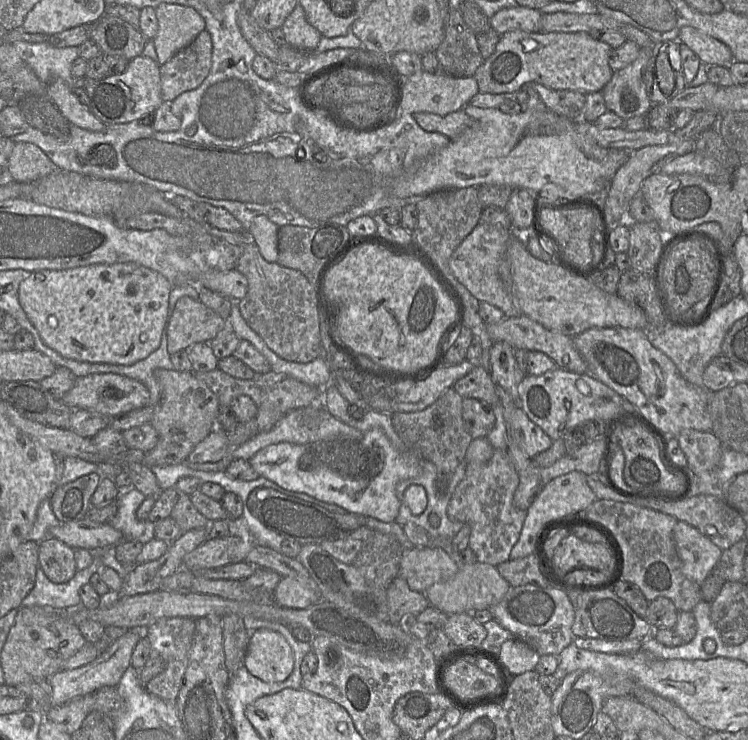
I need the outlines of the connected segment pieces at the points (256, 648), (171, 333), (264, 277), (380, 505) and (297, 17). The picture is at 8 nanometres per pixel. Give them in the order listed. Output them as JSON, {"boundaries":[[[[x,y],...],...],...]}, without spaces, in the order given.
{"boundaries":[[[[258,629],[251,635],[244,667],[262,681],[283,682],[294,668],[293,650],[278,632]]],[[[178,299],[167,323],[167,348],[170,355],[187,350],[199,342],[210,343],[227,330],[227,321],[199,299]]],[[[246,242],[241,246],[241,255],[238,259],[235,270],[242,273],[248,281],[248,290],[246,296],[241,300],[236,302],[239,311],[246,323],[264,340],[267,346],[275,352],[279,357],[291,362],[298,363],[308,363],[316,359],[321,355],[321,338],[320,338],[320,317],[318,313],[318,307],[316,303],[316,297],[314,293],[313,285],[307,280],[307,278],[299,271],[280,266],[277,262],[266,261],[254,242]]],[[[372,428],[358,438],[344,436],[305,444],[272,444],[259,450],[248,461],[259,476],[284,489],[306,493],[318,500],[338,505],[350,513],[393,522],[401,505],[396,495],[396,486],[402,480],[416,478],[422,474],[421,459],[414,452],[398,450],[381,429]]],[[[297,4],[281,27],[289,46],[299,51],[315,51],[322,37],[306,19],[304,9]]]]}

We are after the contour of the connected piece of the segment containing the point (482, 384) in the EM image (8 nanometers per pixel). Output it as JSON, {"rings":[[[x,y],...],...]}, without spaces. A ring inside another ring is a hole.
{"rings":[[[481,365],[474,367],[467,375],[457,380],[453,385],[462,398],[474,398],[494,405],[500,402],[489,371]]]}

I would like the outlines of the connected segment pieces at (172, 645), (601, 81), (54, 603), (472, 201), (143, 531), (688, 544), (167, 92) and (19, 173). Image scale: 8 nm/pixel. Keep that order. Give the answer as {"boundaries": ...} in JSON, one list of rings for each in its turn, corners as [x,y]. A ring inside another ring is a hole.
{"boundaries":[[[[173,617],[159,620],[144,629],[143,637],[148,639],[152,650],[158,652],[167,663],[165,670],[146,684],[148,693],[164,701],[176,702],[187,668],[195,626],[194,618]]],[[[512,30],[500,35],[499,41],[496,45],[494,53],[487,59],[483,60],[482,64],[478,67],[474,74],[474,79],[476,80],[481,93],[489,94],[503,94],[517,92],[526,83],[539,83],[547,88],[554,90],[574,90],[584,94],[592,92],[602,92],[605,85],[611,80],[613,71],[609,66],[609,56],[613,48],[605,42],[593,39],[586,32],[525,32],[522,30]]],[[[93,557],[93,562],[89,567],[78,570],[71,580],[61,584],[53,583],[38,567],[35,585],[20,607],[41,606],[64,610],[67,607],[78,605],[81,603],[79,589],[89,583],[91,576],[97,573],[102,565],[100,557]]],[[[472,186],[426,195],[417,201],[416,208],[418,222],[412,237],[418,244],[417,250],[437,265],[449,279],[451,276],[449,259],[452,253],[479,223],[483,208],[478,199],[478,187]]],[[[137,488],[121,492],[116,499],[118,511],[108,524],[122,532],[122,541],[141,541],[144,544],[148,539],[154,538],[154,524],[137,518],[137,509],[145,499]]],[[[677,521],[673,538],[683,574],[701,585],[717,565],[723,550],[684,521]]],[[[203,30],[187,47],[180,50],[166,63],[160,65],[161,94],[166,102],[172,102],[180,94],[198,88],[208,76],[212,66],[212,38]]],[[[15,143],[8,161],[9,171],[15,182],[35,183],[60,170],[37,146]]]]}

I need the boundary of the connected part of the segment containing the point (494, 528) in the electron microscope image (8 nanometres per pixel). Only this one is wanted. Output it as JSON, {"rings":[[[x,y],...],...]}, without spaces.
{"rings":[[[494,449],[487,463],[465,466],[465,476],[452,494],[447,514],[452,521],[470,526],[469,547],[475,553],[477,561],[498,566],[510,559],[527,513],[513,505],[513,495],[518,484],[519,477],[508,450]]]}

